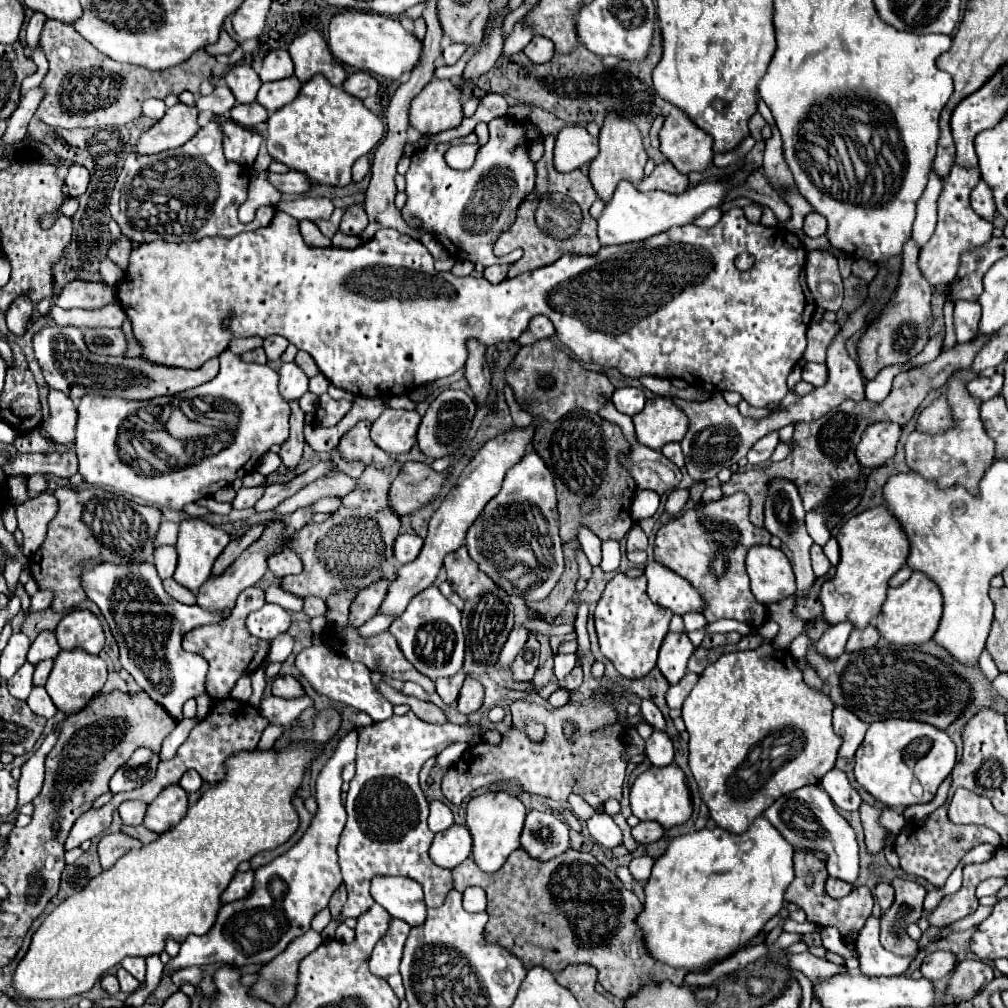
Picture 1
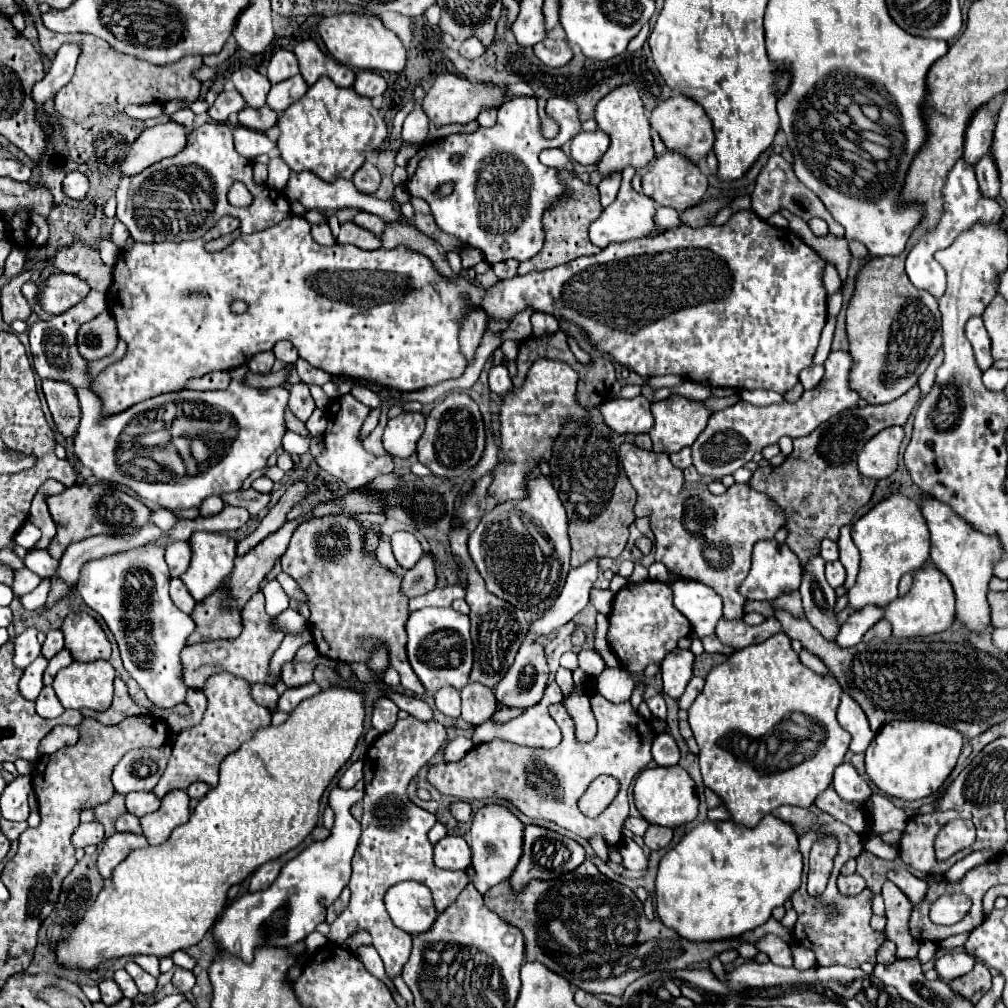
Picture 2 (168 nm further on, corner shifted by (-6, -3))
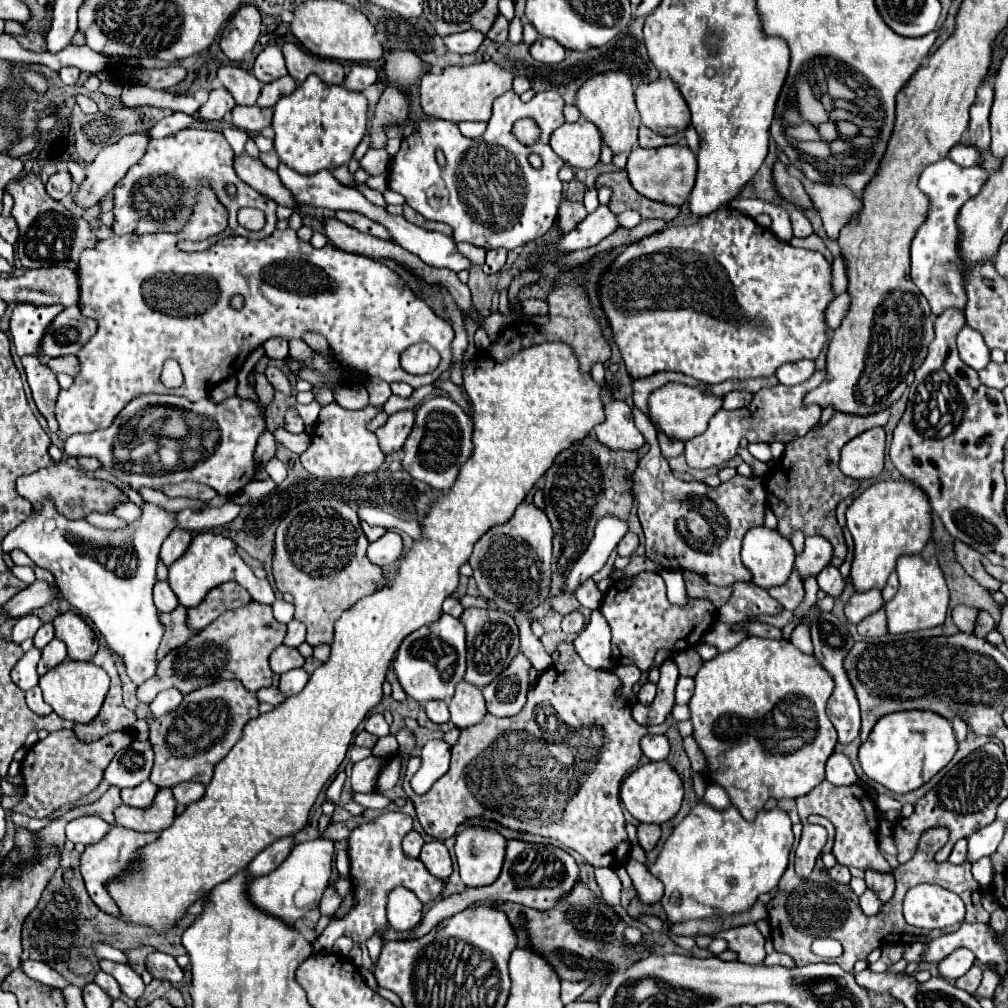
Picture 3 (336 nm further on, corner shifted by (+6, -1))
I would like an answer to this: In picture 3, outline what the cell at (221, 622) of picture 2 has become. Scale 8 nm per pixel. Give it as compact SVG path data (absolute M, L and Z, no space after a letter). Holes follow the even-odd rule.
M177 606L171 614L161 614L161 624L165 626L163 640L157 650L157 660L161 660L167 652L183 646L195 632L185 626L185 606Z

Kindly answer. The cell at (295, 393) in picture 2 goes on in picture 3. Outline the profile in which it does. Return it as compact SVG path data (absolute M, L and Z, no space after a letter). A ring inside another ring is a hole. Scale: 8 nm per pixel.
M289 408L285 414L285 430L293 432L293 434L301 434L305 430L305 424L303 424L301 416L295 412L295 408Z

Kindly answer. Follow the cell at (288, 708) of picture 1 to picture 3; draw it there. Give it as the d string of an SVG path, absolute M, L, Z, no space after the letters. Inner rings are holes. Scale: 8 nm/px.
M295 668L295 670L281 674L279 688L285 696L293 696L293 694L299 694L305 688L307 680L309 680L309 674L303 668Z

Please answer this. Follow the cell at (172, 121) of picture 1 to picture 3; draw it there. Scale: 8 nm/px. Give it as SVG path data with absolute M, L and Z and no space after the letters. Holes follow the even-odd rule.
M137 132L137 134L123 136L119 142L111 144L111 146L105 146L105 148L97 154L97 158L91 162L91 166L87 168L87 176L85 176L83 184L79 186L79 190L77 190L77 194L75 194L75 198L73 198L73 202L75 202L79 208L91 208L91 206L99 204L101 198L105 198L107 192L111 192L111 190L115 188L115 184L127 174L127 170L143 158L143 154L145 154L145 150L147 150L147 142L149 142L147 134L145 134L145 132Z

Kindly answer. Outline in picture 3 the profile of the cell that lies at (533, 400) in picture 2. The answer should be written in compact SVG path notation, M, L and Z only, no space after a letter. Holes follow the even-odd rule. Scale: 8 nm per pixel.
M541 342L541 344L533 344L533 346L527 346L527 348L521 348L519 352L515 352L513 356L509 356L507 360L503 362L497 362L493 356L489 356L485 350L477 350L473 354L473 358L465 364L465 370L463 370L463 392L467 394L469 398L469 404L471 404L471 416L473 416L473 454L469 456L469 460L461 466L459 470L459 476L455 480L455 484L443 492L439 496L439 500L429 506L429 512L425 514L425 518L421 520L421 540L413 540L411 548L401 556L399 560L399 568L397 568L397 574L395 578L385 584L383 588L379 588L375 594L371 596L365 596L361 598L359 602L355 602L349 610L345 610L341 614L341 618L335 622L335 638L331 642L331 656L327 662L323 662L309 678L307 686L297 694L297 696L289 696L281 706L277 706L275 710L271 710L269 714L261 714L259 718L251 720L245 730L243 730L243 738L231 748L231 752L215 766L215 776L211 780L211 784L207 786L205 790L205 796L197 802L193 802L191 806L185 808L185 812L181 816L177 816L173 820L173 824L169 828L165 828L161 832L161 838L153 844L147 844L145 848L141 848L139 852L139 860L135 862L135 868L129 868L129 872L125 876L121 876L119 880L111 882L107 888L109 888L109 894L111 898L117 902L125 922L131 922L131 924L139 924L139 926L149 926L153 928L155 932L167 932L171 930L177 920L181 920L187 912L187 908L197 902L199 898L203 898L207 892L211 892L217 884L221 882L227 882L231 876L235 876L241 868L247 868L249 862L263 850L267 848L269 844L273 844L275 840L283 838L283 836L293 836L297 834L299 830L305 828L307 824L307 816L309 816L309 810L311 806L315 804L317 800L317 794L321 792L321 788L325 786L325 782L337 772L339 764L343 762L345 758L345 752L353 740L353 732L355 728L363 722L363 718L369 714L371 708L375 708L381 698L383 698L383 682L385 682L385 676L387 676L387 670L403 642L403 638L407 638L411 632L415 632L417 628L421 626L427 626L431 622L437 622L437 618L441 616L441 604L445 602L445 598L449 598L457 586L459 586L459 568L469 560L471 552L473 552L473 546L475 542L481 538L481 534L485 534L485 530L497 526L497 524L505 524L509 522L509 518L513 516L515 508L527 498L527 494L535 488L535 484L539 482L539 478L545 474L545 470L549 470L549 466L555 462L557 454L561 454L561 450L567 450L573 442L579 442L581 438L585 438L587 434L591 434L591 430L601 424L605 420L605 412L603 412L603 400L601 400L601 390L603 388L611 388L615 390L617 388L617 380L603 380L603 382L595 382L591 378L591 374L583 374L579 370L579 362L577 362L577 354L573 352L573 348L565 342Z

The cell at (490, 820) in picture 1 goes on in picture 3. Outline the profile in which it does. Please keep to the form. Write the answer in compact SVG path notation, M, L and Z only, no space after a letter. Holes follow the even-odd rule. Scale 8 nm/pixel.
M465 828L457 834L455 858L465 886L491 884L502 869L506 846L507 840L501 834L485 828ZM479 866L483 866L483 876L477 876Z

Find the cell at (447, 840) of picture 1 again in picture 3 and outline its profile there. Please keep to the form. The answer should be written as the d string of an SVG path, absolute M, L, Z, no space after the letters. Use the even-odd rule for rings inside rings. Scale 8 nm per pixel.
M431 840L423 846L419 860L435 878L447 880L451 876L451 856L441 840Z

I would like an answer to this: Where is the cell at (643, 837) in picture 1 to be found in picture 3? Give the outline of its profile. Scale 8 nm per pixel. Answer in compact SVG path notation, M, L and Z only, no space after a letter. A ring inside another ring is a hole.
M639 824L637 828L637 838L639 838L639 844L645 852L653 850L655 844L659 842L661 838L661 828L657 824Z

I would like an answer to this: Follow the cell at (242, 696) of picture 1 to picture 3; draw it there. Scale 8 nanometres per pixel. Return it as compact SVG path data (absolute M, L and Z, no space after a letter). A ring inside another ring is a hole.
M275 686L257 692L257 698L259 698L261 702L269 702L269 704L273 704L273 706L279 706L279 704L285 700L285 696L281 694L281 690L275 688Z

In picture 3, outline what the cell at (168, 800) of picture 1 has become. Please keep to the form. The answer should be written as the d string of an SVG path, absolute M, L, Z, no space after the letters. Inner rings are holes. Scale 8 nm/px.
M169 788L157 792L153 804L149 808L131 808L121 804L115 814L115 824L139 832L161 832L171 826L175 818L175 798Z

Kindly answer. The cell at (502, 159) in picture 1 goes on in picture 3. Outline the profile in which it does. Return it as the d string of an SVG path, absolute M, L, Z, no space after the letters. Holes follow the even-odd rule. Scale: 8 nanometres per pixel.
M509 90L495 98L493 102L493 116L487 122L487 130L479 138L465 138L457 124L447 122L447 120L421 120L413 134L401 140L401 150L391 162L389 176L387 176L387 188L393 192L399 192L405 196L407 204L425 216L427 220L437 220L445 222L453 228L455 242L469 242L475 246L481 246L485 250L491 248L507 248L513 250L517 246L525 246L527 242L541 238L547 230L551 230L555 218L557 218L557 208L563 198L563 184L557 178L557 172L565 162L553 154L549 146L549 138L553 130L565 124L563 118L563 98L557 92L539 92L533 96L531 102L521 102L519 96ZM521 118L531 118L541 130L541 138L535 142L535 146L523 146L515 136L513 136L513 124ZM435 150L441 150L445 156L445 166L439 166L435 158ZM531 150L543 158L543 168L535 170L529 166L527 156Z

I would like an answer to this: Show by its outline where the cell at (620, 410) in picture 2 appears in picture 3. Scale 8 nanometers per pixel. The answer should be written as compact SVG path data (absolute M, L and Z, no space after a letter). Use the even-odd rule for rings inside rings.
M613 400L605 404L607 420L595 426L597 440L609 450L635 452L645 444L643 434L633 424L633 412L625 402Z

